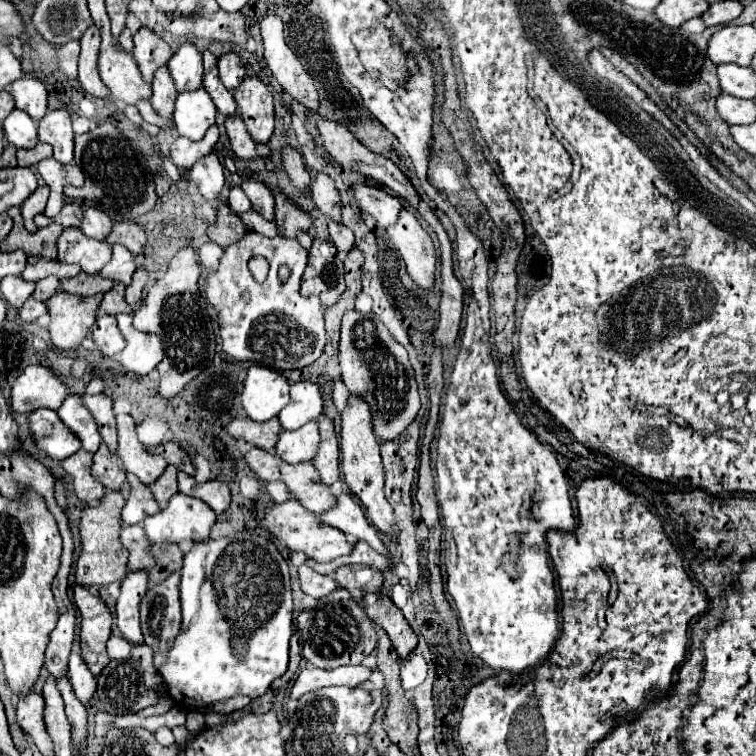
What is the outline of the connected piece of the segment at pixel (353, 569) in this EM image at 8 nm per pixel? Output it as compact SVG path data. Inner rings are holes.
M346 565L346 567L340 567L336 571L334 579L344 589L348 589L358 603L362 601L362 597L366 595L366 591L380 593L382 583L384 583L382 571L372 569L372 567L364 567L364 565Z

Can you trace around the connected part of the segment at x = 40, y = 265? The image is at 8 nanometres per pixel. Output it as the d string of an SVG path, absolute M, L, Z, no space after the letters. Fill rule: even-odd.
M30 255L28 257L28 265L22 273L22 277L26 281L40 281L48 275L56 275L60 279L64 277L76 277L80 273L78 265L62 265L60 261L52 261L52 259L46 259L46 257L38 257L38 255Z

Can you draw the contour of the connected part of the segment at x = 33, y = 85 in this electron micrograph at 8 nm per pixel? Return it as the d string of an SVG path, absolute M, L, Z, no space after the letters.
M34 77L18 79L8 87L8 91L16 99L16 109L26 111L36 121L40 121L46 115L46 111L48 111L48 91L38 79L34 79Z

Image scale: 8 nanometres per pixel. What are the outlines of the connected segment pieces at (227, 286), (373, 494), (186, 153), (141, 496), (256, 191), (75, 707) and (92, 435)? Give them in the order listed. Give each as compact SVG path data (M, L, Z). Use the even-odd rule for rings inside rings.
M248 231L242 241L228 245L218 263L218 269L206 277L204 291L208 301L218 311L220 337L224 351L238 361L254 361L258 365L286 371L302 369L314 363L326 345L324 329L324 309L318 297L300 295L300 279L306 269L308 251L296 239L282 235L264 237L256 231ZM262 255L270 263L270 275L264 283L256 283L248 261L250 257ZM286 263L292 267L292 275L286 283L278 279L278 267Z
M348 397L348 405L342 413L342 433L340 433L340 453L342 453L342 473L350 487L350 491L364 503L364 509L372 523L392 535L394 541L398 541L398 529L394 525L394 513L390 503L384 497L384 471L382 471L382 459L378 451L378 439L374 437L374 425L370 417L370 405L362 401L362 397Z
M214 125L212 129L206 131L206 135L200 139L200 141L190 141L186 137L178 137L170 149L172 153L172 161L178 165L178 167L184 167L184 169L190 169L200 157L208 155L214 145L218 143L220 139L220 131L218 127Z
M128 475L128 481L130 481L132 489L130 489L128 503L122 511L122 521L124 521L124 525L136 525L142 519L146 519L148 515L158 513L160 507L154 501L154 495L148 485L142 485L142 481L138 481L138 477L134 477L134 475Z
M244 179L242 189L246 191L248 199L252 201L252 209L260 211L266 219L274 217L274 193L264 181L258 179Z
M66 677L58 679L58 689L66 703L66 715L72 725L72 741L78 747L86 747L86 707L74 697L70 681Z
M68 395L58 409L58 415L82 441L82 449L94 453L100 447L102 437L98 433L98 425L92 413L82 405L82 395Z

